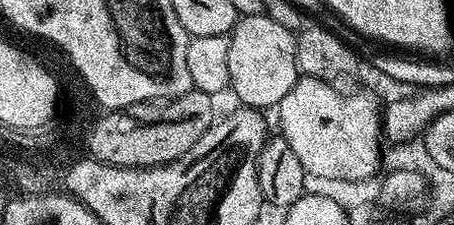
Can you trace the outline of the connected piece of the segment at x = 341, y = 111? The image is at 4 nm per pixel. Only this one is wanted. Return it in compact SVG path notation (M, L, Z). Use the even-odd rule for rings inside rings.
M297 78L278 104L279 134L294 149L302 169L311 178L360 183L382 167L382 107L375 98L343 95L340 89L326 80Z

